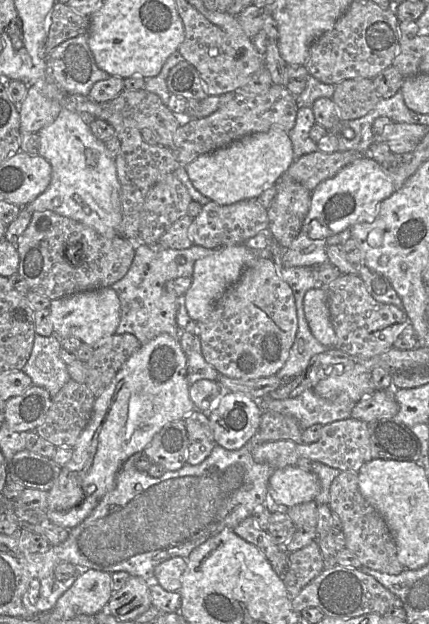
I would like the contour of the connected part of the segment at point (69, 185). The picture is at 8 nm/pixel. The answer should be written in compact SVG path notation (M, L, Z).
M65 108L51 124L42 128L38 134L40 138L39 155L50 163L52 177L48 188L24 208L33 212L51 210L91 227L106 238L120 235L122 208L115 159L109 156L104 142L93 135L90 123L87 123L80 113Z

